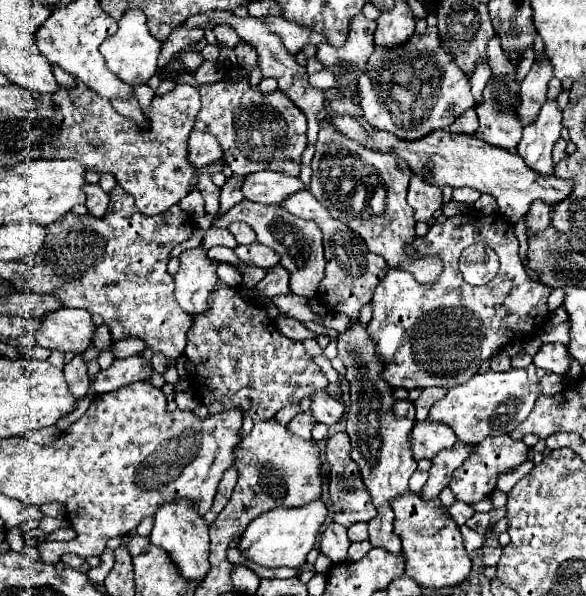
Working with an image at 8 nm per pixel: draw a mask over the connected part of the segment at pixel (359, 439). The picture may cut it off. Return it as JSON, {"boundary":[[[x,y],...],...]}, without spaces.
{"boundary":[[[350,319],[350,327],[344,333],[336,335],[336,347],[338,357],[346,367],[346,379],[350,381],[350,409],[346,415],[346,433],[352,443],[350,457],[352,461],[356,461],[362,481],[378,511],[378,515],[368,523],[370,543],[390,553],[400,553],[400,539],[392,531],[394,513],[390,501],[410,491],[408,479],[416,471],[416,461],[410,447],[414,421],[394,415],[396,399],[392,399],[392,387],[380,377],[380,373],[384,371],[384,363],[380,361],[380,357],[376,357],[376,345],[372,345],[372,337],[366,333],[366,325],[358,323],[358,319]]]}

